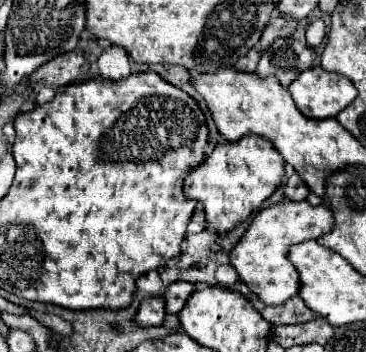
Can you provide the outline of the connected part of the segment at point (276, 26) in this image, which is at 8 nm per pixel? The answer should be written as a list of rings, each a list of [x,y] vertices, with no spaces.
[[[281,17],[269,21],[263,35],[261,35],[261,39],[259,39],[259,51],[265,51],[267,47],[271,47],[271,43],[279,37],[291,37],[295,27],[297,27],[295,21],[285,21]]]

